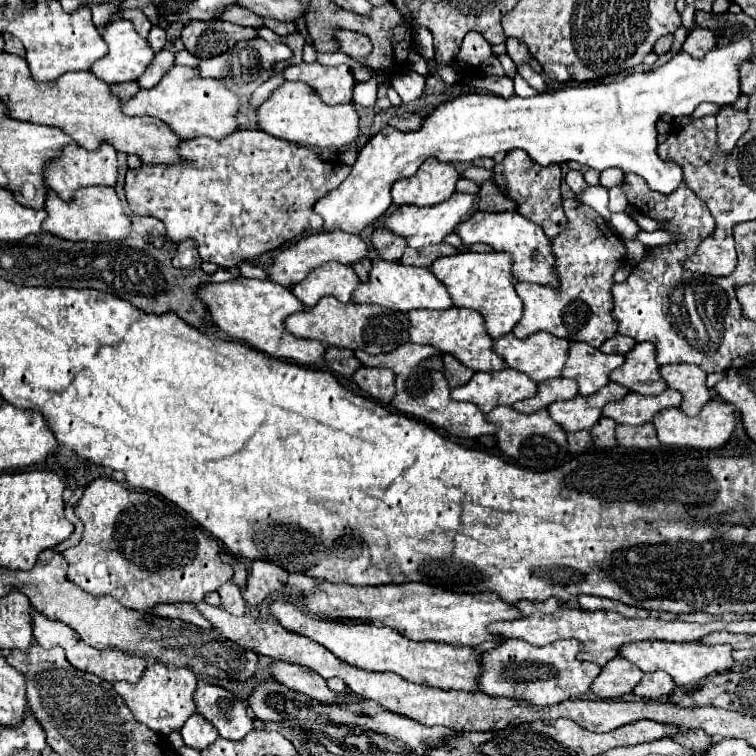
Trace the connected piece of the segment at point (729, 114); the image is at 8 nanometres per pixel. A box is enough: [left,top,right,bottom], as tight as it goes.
[716,105,748,153]

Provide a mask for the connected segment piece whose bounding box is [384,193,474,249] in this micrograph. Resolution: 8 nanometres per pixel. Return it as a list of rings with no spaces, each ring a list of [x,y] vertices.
[[[454,193],[450,199],[446,199],[444,203],[432,205],[432,207],[414,207],[414,205],[402,205],[398,209],[394,209],[388,217],[386,217],[386,227],[398,235],[404,235],[408,245],[414,249],[420,247],[428,247],[428,245],[440,245],[446,235],[454,233],[456,227],[460,225],[460,221],[466,219],[466,215],[470,213],[474,205],[474,195],[470,193]]]

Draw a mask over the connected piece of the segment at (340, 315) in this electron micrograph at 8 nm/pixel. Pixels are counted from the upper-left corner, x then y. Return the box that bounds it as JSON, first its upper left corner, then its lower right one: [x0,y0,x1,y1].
[284,297,408,355]

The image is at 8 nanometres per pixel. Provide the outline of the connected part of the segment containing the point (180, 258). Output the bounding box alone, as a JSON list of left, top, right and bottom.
[172,239,202,269]

